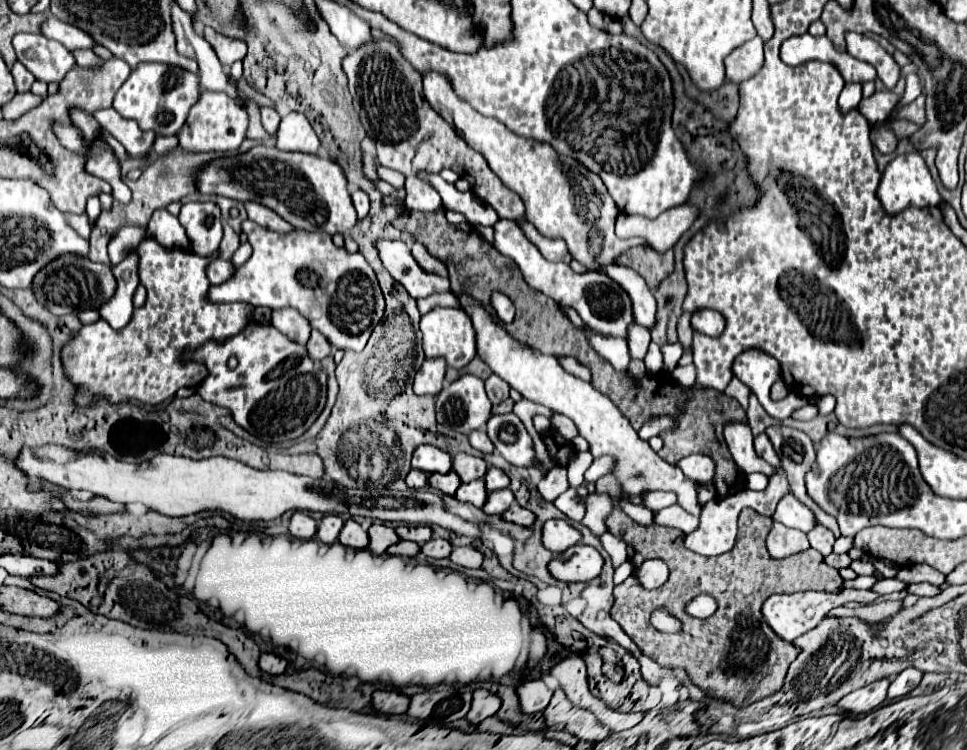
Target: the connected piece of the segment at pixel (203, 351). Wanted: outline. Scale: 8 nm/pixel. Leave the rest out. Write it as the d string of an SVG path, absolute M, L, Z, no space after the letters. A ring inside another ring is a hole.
M250 322L244 332L224 344L206 342L192 360L208 368L208 376L196 392L206 402L228 408L238 426L264 442L286 442L302 436L326 404L324 370L314 364L304 346L288 340L274 326L260 328L260 324ZM230 356L238 358L234 370L228 368Z

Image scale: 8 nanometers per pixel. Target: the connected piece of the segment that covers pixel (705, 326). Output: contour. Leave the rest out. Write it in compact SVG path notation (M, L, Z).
M692 314L692 328L706 336L720 336L726 328L722 314Z

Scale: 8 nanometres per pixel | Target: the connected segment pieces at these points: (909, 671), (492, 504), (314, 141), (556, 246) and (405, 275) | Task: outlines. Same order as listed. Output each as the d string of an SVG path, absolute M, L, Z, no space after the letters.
M906 668L902 670L890 684L888 688L888 698L904 698L906 694L910 694L922 680L922 672L918 672L916 668Z
M504 488L504 490L496 490L492 494L488 494L486 498L486 504L482 506L482 510L486 514L502 514L504 510L510 508L510 504L514 502L514 494L510 492L510 488Z
M292 112L282 118L278 134L276 134L276 146L286 152L306 152L306 154L318 154L320 140L316 132L312 130L310 122L304 114Z
M522 220L518 226L522 226L522 232L524 232L524 236L530 240L530 242L534 242L534 246L540 250L540 254L546 258L546 260L550 260L550 262L570 262L572 260L572 256L570 256L570 252L568 252L568 248L566 248L566 242L562 240L562 238L546 238L546 236L542 236L530 222L526 222L526 220Z
M376 240L376 248L382 266L408 290L412 298L418 300L436 292L450 292L448 278L424 272L402 240Z

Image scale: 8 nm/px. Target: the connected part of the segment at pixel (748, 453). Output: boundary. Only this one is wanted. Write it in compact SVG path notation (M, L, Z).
M732 422L726 426L724 430L724 438L726 438L726 444L728 444L728 450L732 454L732 458L736 460L738 468L744 472L744 474L752 474L752 472L762 472L766 474L768 478L776 472L780 472L782 468L774 468L770 466L766 460L762 460L756 450L754 450L754 436L750 432L750 426L748 424L742 424L742 422Z

